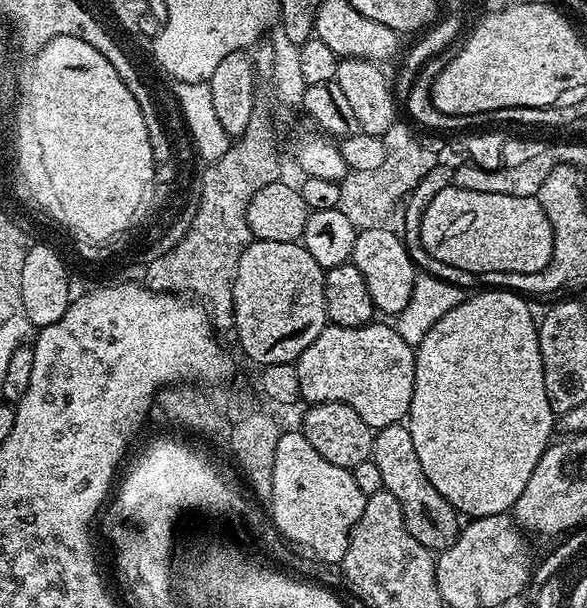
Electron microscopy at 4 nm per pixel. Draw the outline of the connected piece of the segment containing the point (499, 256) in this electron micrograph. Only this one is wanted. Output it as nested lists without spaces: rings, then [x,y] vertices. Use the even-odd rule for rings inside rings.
[[[454,185],[441,189],[421,217],[421,245],[438,261],[451,265],[453,272],[468,271],[471,275],[484,277],[490,271],[513,274],[537,273],[545,270],[553,257],[553,229],[545,210],[538,204],[536,196],[513,197],[505,193],[481,193],[461,189]]]

